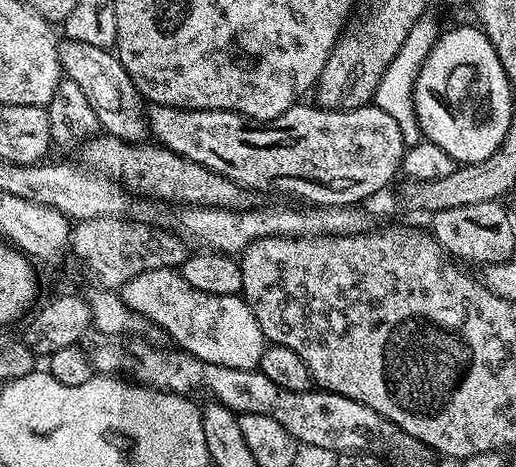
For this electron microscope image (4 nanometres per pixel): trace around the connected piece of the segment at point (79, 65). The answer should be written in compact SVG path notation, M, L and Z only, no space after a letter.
M63 38L58 45L58 56L63 76L80 85L80 93L88 97L88 105L92 105L98 126L105 134L122 139L125 143L141 143L147 138L144 100L113 50Z

